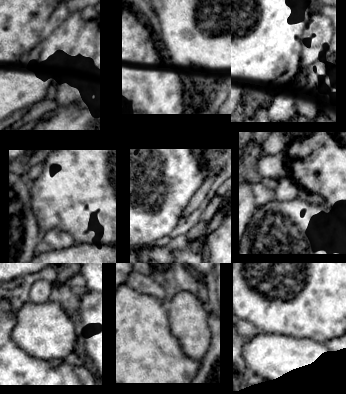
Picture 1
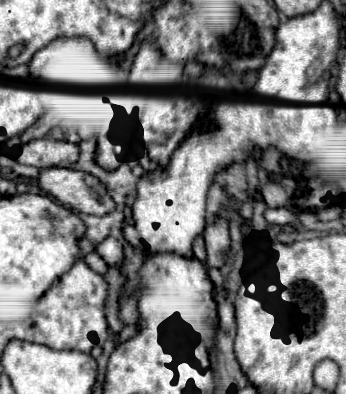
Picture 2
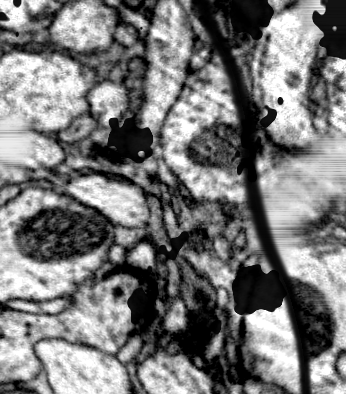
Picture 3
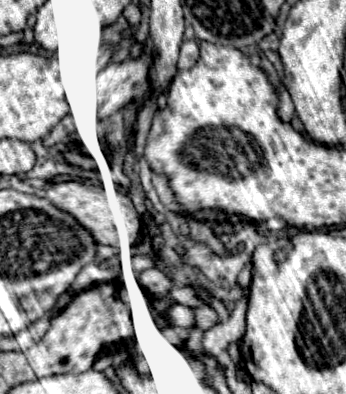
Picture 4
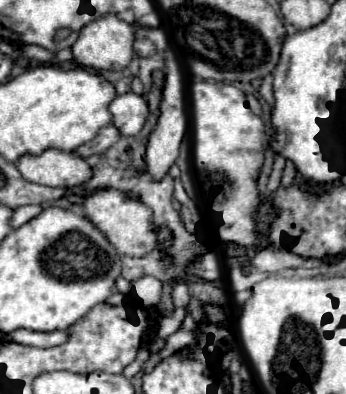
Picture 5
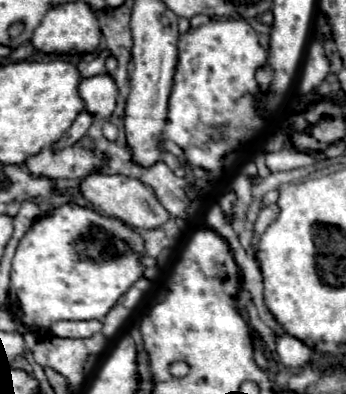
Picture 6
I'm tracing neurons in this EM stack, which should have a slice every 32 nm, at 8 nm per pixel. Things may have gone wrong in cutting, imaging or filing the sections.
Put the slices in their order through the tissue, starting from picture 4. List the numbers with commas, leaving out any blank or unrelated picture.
4, 1, 3, 5, 6, 2

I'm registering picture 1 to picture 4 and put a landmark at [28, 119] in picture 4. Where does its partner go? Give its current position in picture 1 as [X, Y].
[144, 318]

